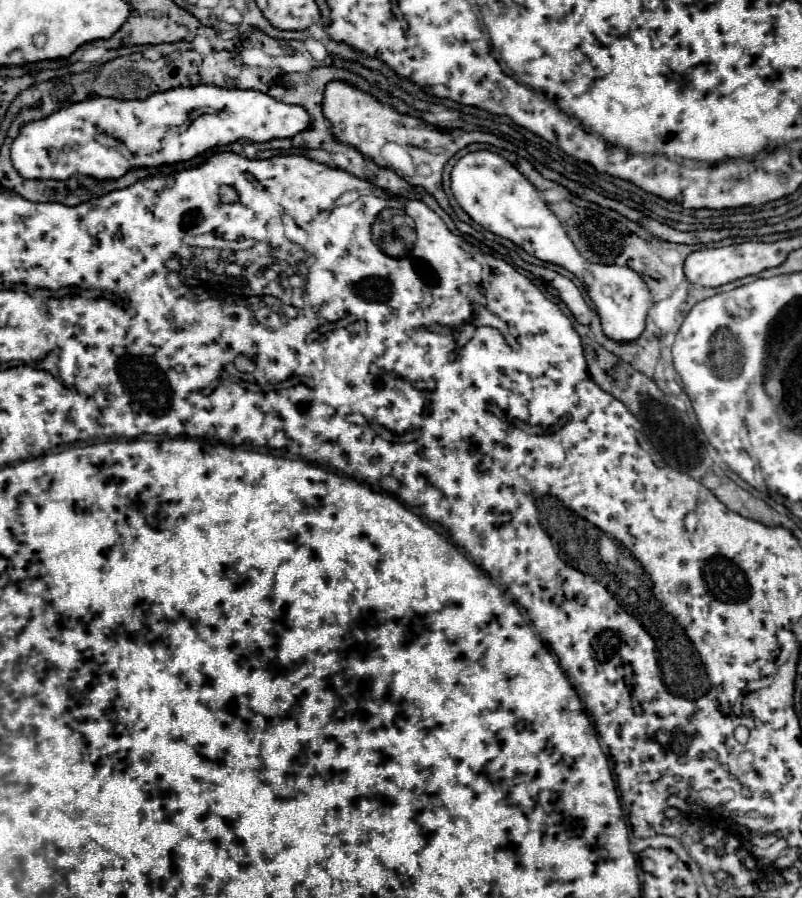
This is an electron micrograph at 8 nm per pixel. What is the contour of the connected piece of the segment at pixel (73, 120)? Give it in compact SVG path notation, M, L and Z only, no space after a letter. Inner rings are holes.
M196 85L196 87L174 87L160 93L152 93L146 99L112 99L112 97L88 97L86 101L72 103L64 109L54 111L52 115L24 123L18 131L18 137L12 141L10 153L14 169L18 169L25 179L66 180L79 173L90 177L122 177L126 169L134 165L162 165L188 161L212 147L234 143L238 139L250 141L270 141L278 135L296 135L310 125L310 115L300 105L290 105L276 101L274 97L254 91L254 89L224 89L216 85ZM100 133L106 133L110 139L104 143L98 139Z

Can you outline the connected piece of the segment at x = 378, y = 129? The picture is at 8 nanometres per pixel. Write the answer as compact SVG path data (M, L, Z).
M330 81L326 85L326 93L324 93L324 113L326 113L326 119L332 123L332 129L334 129L334 135L342 141L342 143L348 143L352 147L356 147L362 155L374 159L378 165L384 165L384 159L380 157L380 149L386 145L386 143L418 143L418 145L408 145L408 153L412 155L412 161L414 165L420 165L420 163L428 163L432 173L428 177L422 177L422 175L404 175L404 179L410 183L410 185L418 185L418 187L424 187L430 195L436 197L436 201L440 203L440 207L454 219L454 223L464 229L464 223L456 217L456 213L452 211L450 203L448 203L448 197L442 189L442 169L446 165L446 161L456 153L460 151L462 147L470 145L470 143L490 143L490 145L498 145L502 147L502 139L492 135L492 133L484 133L484 131L462 131L462 129L448 129L448 131L442 131L442 129L436 129L432 127L430 123L424 123L422 119L418 117L410 117L410 115L404 115L404 113L398 113L394 107L386 105L386 103L380 103L378 99L374 99L370 93L346 83L346 81Z

